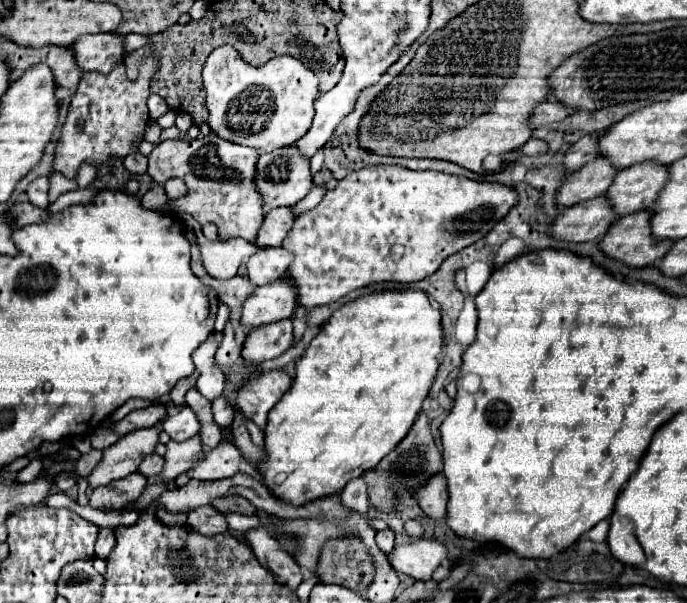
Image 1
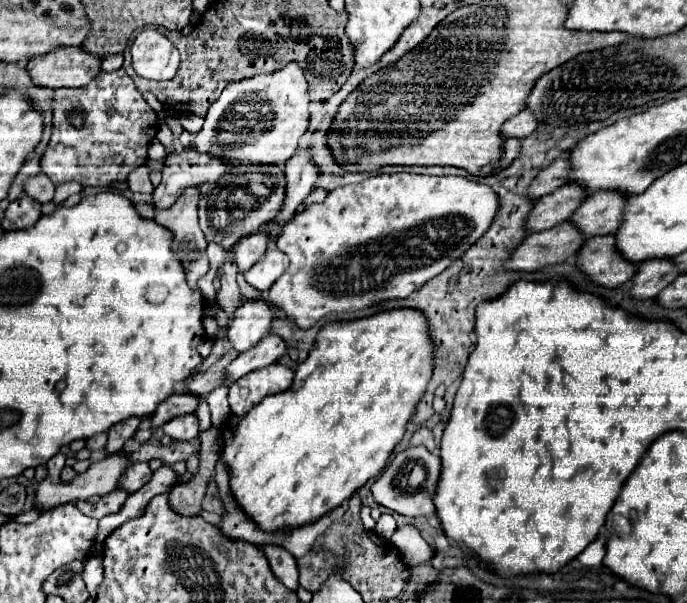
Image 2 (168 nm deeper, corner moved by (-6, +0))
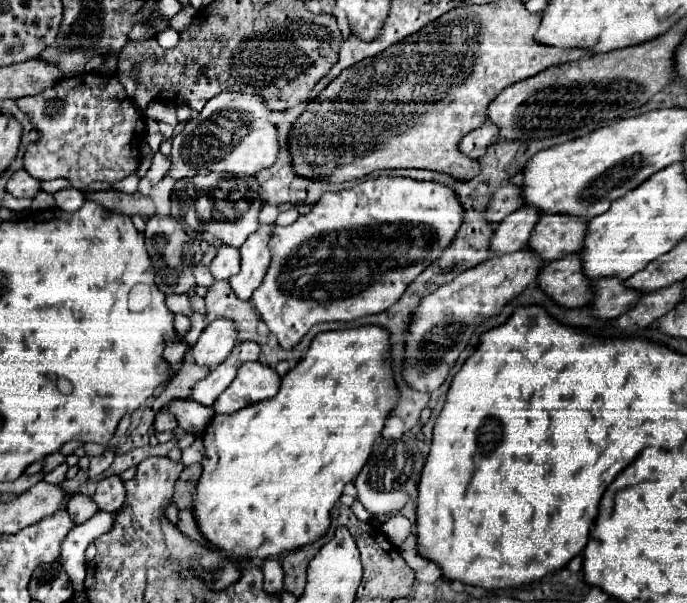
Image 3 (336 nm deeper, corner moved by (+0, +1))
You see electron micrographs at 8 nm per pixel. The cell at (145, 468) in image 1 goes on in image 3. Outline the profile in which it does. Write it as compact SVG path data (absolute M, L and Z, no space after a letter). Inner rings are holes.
M108 476L98 482L98 488L92 496L100 512L114 512L124 502L124 482L118 476Z

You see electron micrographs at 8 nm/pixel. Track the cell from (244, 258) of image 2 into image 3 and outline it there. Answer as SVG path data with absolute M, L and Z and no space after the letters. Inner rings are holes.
M222 246L210 264L210 272L214 280L228 280L230 276L238 274L238 248Z

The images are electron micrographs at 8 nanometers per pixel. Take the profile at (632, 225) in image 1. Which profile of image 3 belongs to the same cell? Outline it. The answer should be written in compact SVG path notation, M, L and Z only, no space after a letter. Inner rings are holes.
M578 254L544 264L538 288L562 308L580 308L590 302L590 280L580 268Z

